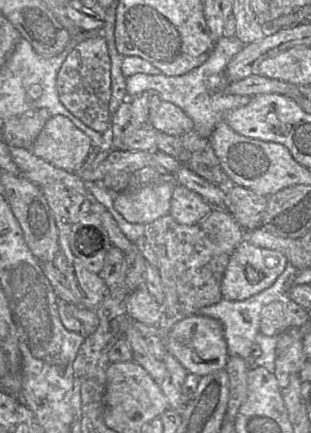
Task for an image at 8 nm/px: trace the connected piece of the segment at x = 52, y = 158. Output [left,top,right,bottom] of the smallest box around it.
[31,115,92,173]

